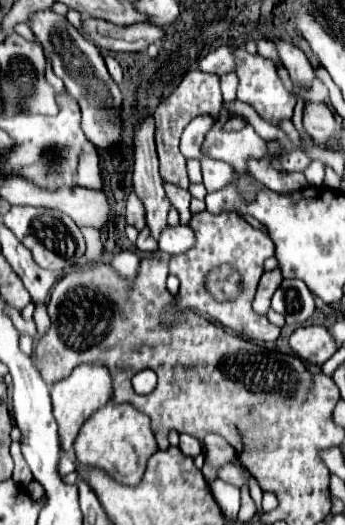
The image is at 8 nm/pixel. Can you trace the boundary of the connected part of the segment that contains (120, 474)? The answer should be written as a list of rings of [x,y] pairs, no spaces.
[[[107,401],[85,421],[73,447],[79,461],[97,467],[101,465],[101,469],[107,471],[117,481],[125,485],[137,485],[145,473],[147,459],[157,451],[157,441],[151,431],[151,421],[147,415],[143,415],[129,403]]]

